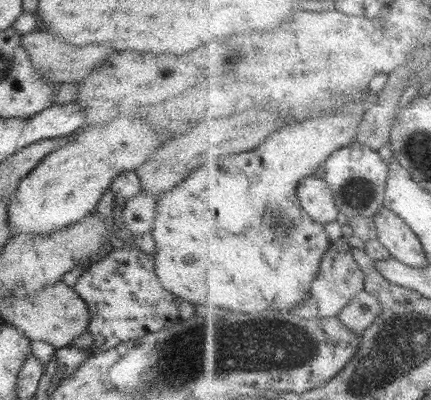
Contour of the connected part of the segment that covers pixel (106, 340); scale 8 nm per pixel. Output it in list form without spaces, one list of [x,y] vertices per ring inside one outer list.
[[[137,248],[110,250],[105,257],[99,258],[83,271],[73,289],[88,305],[90,322],[87,332],[94,338],[93,344],[99,352],[110,350],[120,343],[141,339],[201,312],[194,303],[162,288],[155,275],[154,253],[146,254]]]

